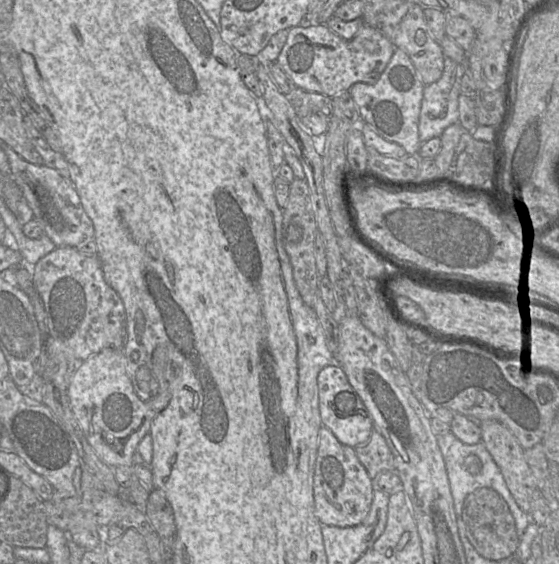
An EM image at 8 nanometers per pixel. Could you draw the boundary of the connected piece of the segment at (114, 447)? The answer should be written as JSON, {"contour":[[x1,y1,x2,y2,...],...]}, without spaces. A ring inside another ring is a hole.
{"contour":[[104,350,83,360,68,385,70,407,98,458,110,467,132,466,133,455,142,438,149,433,151,423,158,412,152,410,136,395,127,375,127,363,122,350]]}

